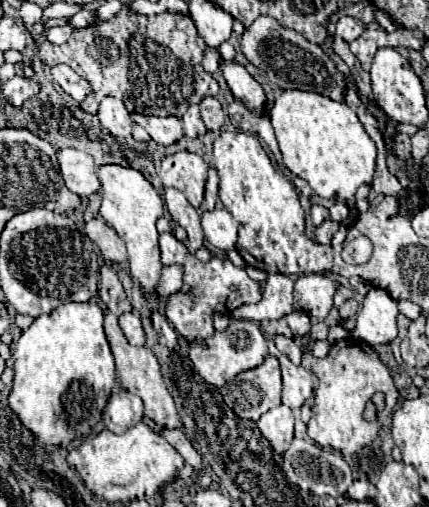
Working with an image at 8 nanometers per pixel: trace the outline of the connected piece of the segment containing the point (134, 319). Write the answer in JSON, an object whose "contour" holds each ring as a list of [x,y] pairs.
{"contour":[[[132,312],[130,314],[122,314],[120,316],[120,328],[122,328],[126,340],[132,346],[144,346],[146,336],[144,336],[144,330],[142,330],[142,324],[140,324],[138,316],[134,316]]]}

